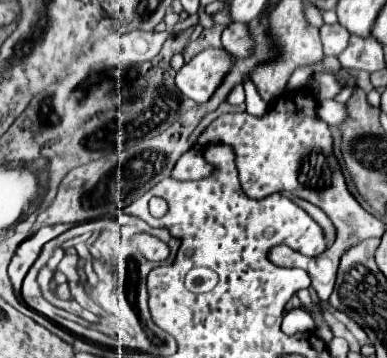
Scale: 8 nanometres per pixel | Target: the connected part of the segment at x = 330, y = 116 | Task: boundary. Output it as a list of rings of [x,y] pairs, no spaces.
[[[319,101],[317,113],[329,125],[333,125],[333,127],[341,125],[341,121],[345,121],[345,103],[339,103],[339,101]]]

